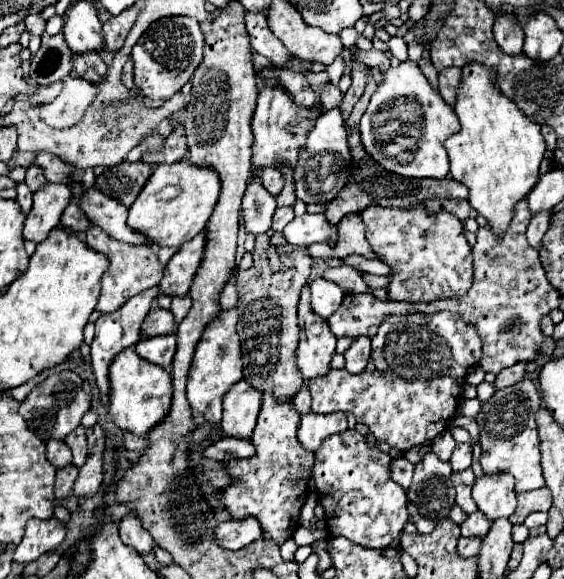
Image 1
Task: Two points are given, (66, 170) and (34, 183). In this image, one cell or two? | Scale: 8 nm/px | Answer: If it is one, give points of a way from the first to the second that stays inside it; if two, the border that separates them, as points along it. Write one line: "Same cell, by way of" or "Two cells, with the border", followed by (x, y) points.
Two cells, with the border (33, 165), (38, 166), (38, 169), (42, 170), (42, 173), (45, 175), (45, 178), (48, 180), (48, 183)

